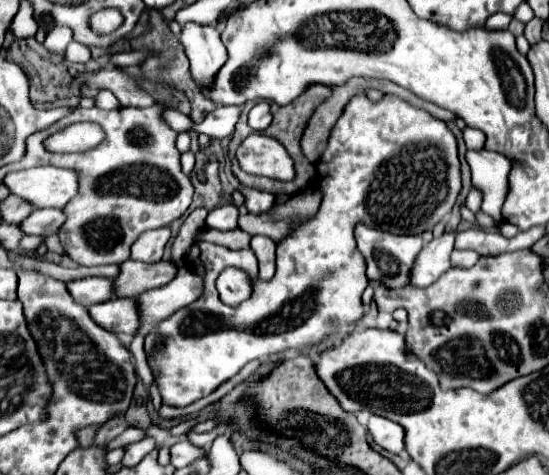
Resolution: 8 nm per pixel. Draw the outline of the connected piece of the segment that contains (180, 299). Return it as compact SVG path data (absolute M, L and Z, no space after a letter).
M179 267L177 275L175 275L175 279L173 279L171 283L167 283L167 285L163 285L163 287L159 287L159 289L145 291L145 293L141 293L139 297L135 297L135 299L137 299L137 307L139 307L139 329L137 329L135 337L133 337L133 341L129 343L129 351L131 351L133 359L135 359L137 375L141 377L141 381L143 381L143 385L145 385L147 389L151 389L151 385L153 385L153 375L151 375L151 371L147 369L147 363L145 363L145 349L143 349L145 337L149 335L149 331L151 331L151 327L153 327L155 323L167 319L171 313L175 313L175 311L181 309L183 305L189 305L191 301L195 301L201 291L203 291L203 285L201 285L199 277L195 277L195 273L191 273L191 271L185 269L185 267Z

